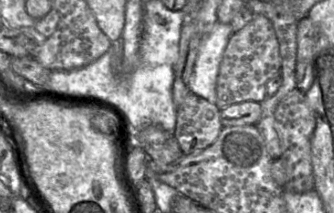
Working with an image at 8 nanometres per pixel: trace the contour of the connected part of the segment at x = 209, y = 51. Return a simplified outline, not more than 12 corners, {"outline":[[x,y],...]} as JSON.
{"outline":[[231,23],[203,37],[190,92],[216,104],[216,82]]}

